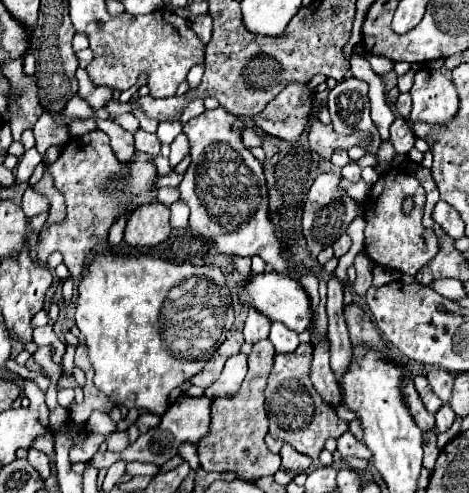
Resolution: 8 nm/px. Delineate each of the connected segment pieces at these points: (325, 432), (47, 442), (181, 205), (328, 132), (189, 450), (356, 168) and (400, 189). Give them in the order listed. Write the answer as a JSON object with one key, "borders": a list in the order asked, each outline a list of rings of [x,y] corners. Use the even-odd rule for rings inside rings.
{"borders":[[[[301,344],[291,354],[275,354],[275,364],[265,388],[265,410],[269,418],[269,434],[277,440],[291,444],[301,454],[317,460],[329,438],[339,438],[349,430],[349,424],[343,422],[335,410],[329,410],[321,396],[317,394],[309,378],[309,362],[313,358],[313,346]]],[[[41,436],[41,438],[33,440],[33,448],[49,454],[51,460],[55,460],[55,450],[53,450],[53,440],[51,440],[51,436]]],[[[178,200],[169,206],[171,216],[170,225],[172,228],[185,229],[188,227],[188,219],[190,210],[188,206],[182,201]]],[[[313,120],[311,126],[309,126],[309,144],[325,160],[331,160],[333,150],[337,150],[337,148],[349,150],[351,146],[357,146],[357,142],[367,138],[367,136],[369,136],[369,132],[359,132],[359,134],[355,132],[355,134],[349,134],[349,136],[341,136],[333,130],[331,124],[325,126],[319,120]]],[[[185,444],[185,446],[181,446],[181,450],[177,450],[177,454],[191,466],[191,470],[197,470],[197,468],[199,468],[197,446],[193,446],[193,444]]],[[[351,160],[347,166],[343,166],[341,174],[343,174],[343,178],[347,178],[351,182],[357,182],[361,178],[361,166],[355,160]]],[[[395,168],[385,172],[379,178],[379,182],[371,188],[363,206],[365,206],[365,220],[367,220],[365,252],[375,264],[415,276],[437,254],[437,236],[433,228],[425,228],[421,224],[421,218],[423,218],[421,208],[425,206],[425,190],[413,176],[403,174]],[[405,198],[413,198],[411,214],[403,212]]]]}

